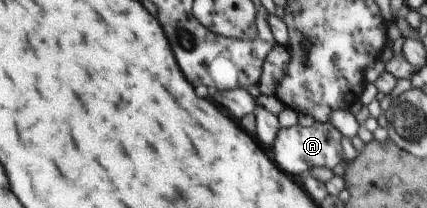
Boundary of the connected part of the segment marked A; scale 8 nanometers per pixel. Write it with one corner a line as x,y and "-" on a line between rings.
314,121
309,126
299,124
292,127
279,128
273,139
273,161
289,175
301,176
309,167
333,169
341,163
343,151
340,145
341,133
333,125

